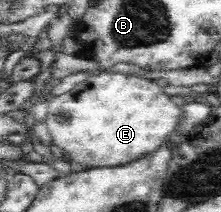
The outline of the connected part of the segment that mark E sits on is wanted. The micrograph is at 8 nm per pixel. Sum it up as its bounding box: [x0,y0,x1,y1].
[44,70,183,169]

